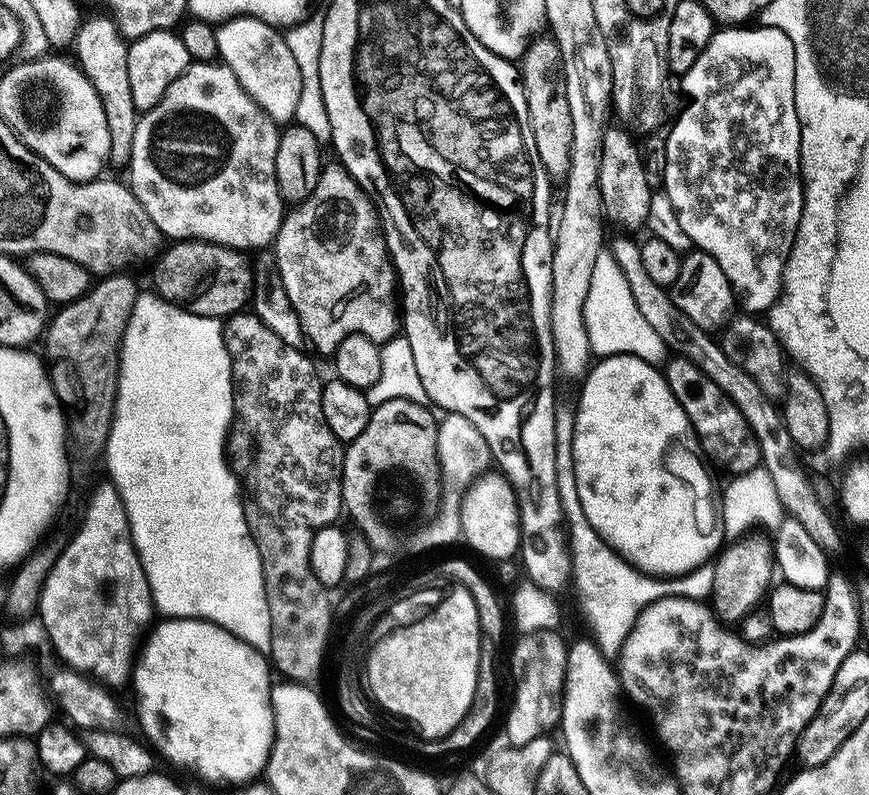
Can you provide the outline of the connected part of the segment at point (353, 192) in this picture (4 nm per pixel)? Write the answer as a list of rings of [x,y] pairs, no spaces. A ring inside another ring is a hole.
[[[339,162],[325,163],[323,165],[318,186],[314,186],[312,193],[295,205],[296,208],[287,213],[284,221],[280,223],[280,229],[274,241],[274,255],[276,257],[276,268],[280,271],[282,286],[286,286],[286,298],[290,298],[290,306],[298,314],[300,328],[304,331],[304,339],[309,345],[313,344],[320,352],[335,353],[338,342],[350,334],[357,332],[366,338],[373,340],[375,344],[383,346],[387,340],[391,340],[398,332],[398,277],[396,269],[392,267],[392,255],[388,253],[388,243],[384,237],[384,226],[381,213],[374,203],[373,197],[362,187],[358,181]]]

